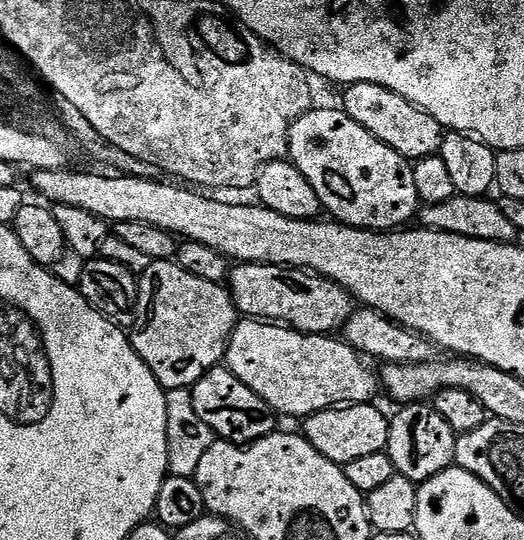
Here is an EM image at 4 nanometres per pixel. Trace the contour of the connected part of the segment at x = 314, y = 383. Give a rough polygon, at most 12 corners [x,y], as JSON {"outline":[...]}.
{"outline":[[244,318],[226,366],[277,417],[373,403],[340,338]]}

